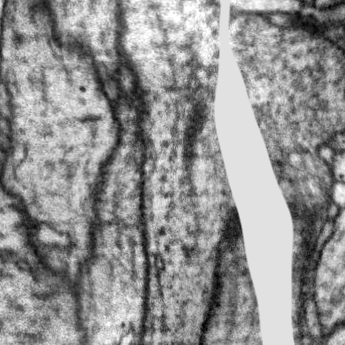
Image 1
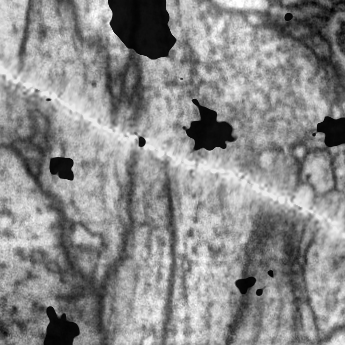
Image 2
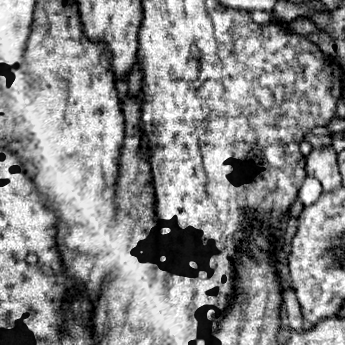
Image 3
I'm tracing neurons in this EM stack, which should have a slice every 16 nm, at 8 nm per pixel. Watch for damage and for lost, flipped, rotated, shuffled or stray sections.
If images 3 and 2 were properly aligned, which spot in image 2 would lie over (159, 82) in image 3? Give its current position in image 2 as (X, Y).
(153, 86)

